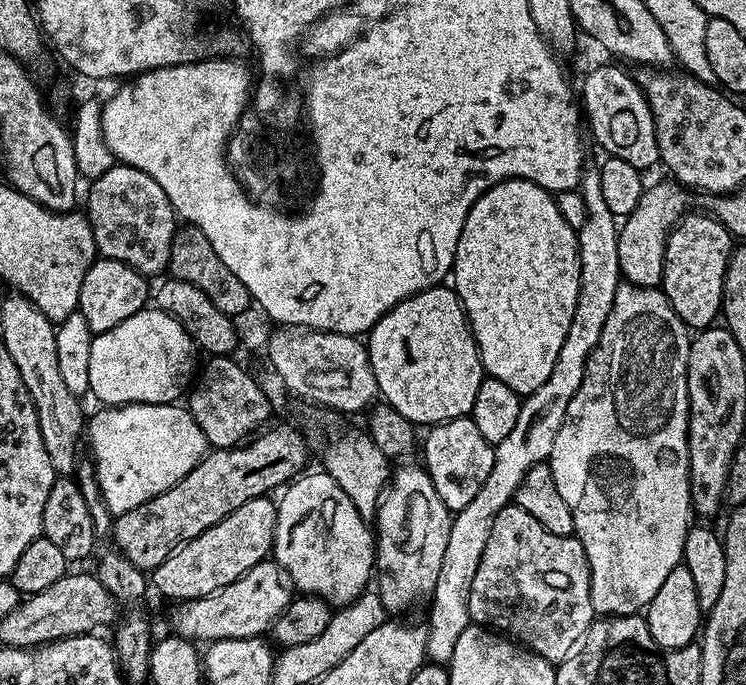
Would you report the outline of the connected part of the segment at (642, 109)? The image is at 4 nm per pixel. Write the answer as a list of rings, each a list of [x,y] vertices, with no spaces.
[[[615,63],[600,64],[592,68],[584,76],[584,100],[582,96],[582,112],[586,117],[586,128],[592,131],[592,136],[605,148],[608,156],[622,158],[622,162],[630,162],[630,166],[647,170],[660,164],[658,138],[654,130],[654,118],[650,106],[644,97],[644,91],[636,83],[633,73],[623,72]]]

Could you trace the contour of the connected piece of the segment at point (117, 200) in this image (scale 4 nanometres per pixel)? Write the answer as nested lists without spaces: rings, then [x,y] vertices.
[[[113,163],[106,174],[102,174],[97,180],[91,181],[88,187],[88,208],[86,215],[90,226],[94,230],[94,242],[97,253],[103,259],[126,262],[134,270],[138,270],[146,278],[159,277],[165,271],[170,262],[170,246],[172,236],[178,227],[178,217],[172,208],[170,198],[166,198],[166,190],[150,178],[142,170],[132,168],[129,164]]]

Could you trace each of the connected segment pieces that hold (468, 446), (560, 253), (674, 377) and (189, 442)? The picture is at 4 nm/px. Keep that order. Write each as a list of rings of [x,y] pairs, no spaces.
[[[460,416],[456,420],[447,420],[444,424],[434,424],[427,429],[428,437],[423,437],[422,452],[424,448],[423,467],[428,469],[430,478],[434,482],[434,490],[438,490],[438,498],[442,498],[442,502],[448,508],[448,511],[455,514],[462,510],[462,506],[474,502],[474,494],[478,494],[478,490],[482,490],[482,482],[486,482],[490,470],[494,466],[495,447],[486,442],[486,438],[482,438],[482,433],[478,431],[478,426],[474,426],[474,422],[468,416]]]
[[[504,180],[501,184],[488,188],[474,202],[474,206],[470,206],[466,214],[462,234],[458,238],[450,280],[453,280],[451,283],[454,285],[454,291],[460,298],[464,313],[468,316],[468,325],[472,327],[472,336],[476,339],[476,348],[480,352],[480,361],[485,373],[498,378],[498,382],[506,382],[506,386],[510,386],[510,390],[517,392],[521,398],[538,390],[538,386],[542,386],[542,382],[550,378],[550,370],[554,370],[554,362],[558,362],[558,350],[562,350],[562,342],[566,342],[566,334],[570,331],[570,322],[574,318],[574,306],[578,306],[578,286],[580,285],[580,259],[576,234],[577,229],[572,228],[570,222],[566,222],[566,218],[562,218],[556,205],[555,195],[532,180]]]
[[[621,282],[614,294],[614,306],[610,306],[610,316],[606,318],[606,326],[602,326],[602,338],[598,338],[598,344],[594,346],[586,362],[586,370],[582,384],[578,386],[578,394],[570,398],[570,406],[566,406],[566,418],[558,430],[558,438],[554,438],[550,467],[554,474],[554,482],[558,486],[558,494],[562,494],[562,502],[570,506],[570,514],[574,518],[574,535],[586,550],[586,558],[590,566],[590,602],[600,616],[635,616],[643,613],[654,598],[654,594],[658,594],[662,582],[666,582],[670,570],[681,567],[684,559],[686,534],[694,516],[688,481],[689,343],[690,329],[687,324],[680,321],[678,314],[674,314],[663,290]]]
[[[122,404],[104,406],[101,412],[91,413],[86,424],[87,439],[92,439],[91,459],[96,466],[98,486],[102,490],[102,498],[111,510],[113,517],[126,514],[126,510],[134,510],[134,506],[142,506],[142,502],[150,502],[158,494],[170,490],[199,460],[204,459],[209,451],[208,440],[202,430],[188,413],[187,407],[174,404]]]

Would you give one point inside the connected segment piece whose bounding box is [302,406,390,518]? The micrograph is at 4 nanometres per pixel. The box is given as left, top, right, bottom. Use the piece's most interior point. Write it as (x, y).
(349, 456)

